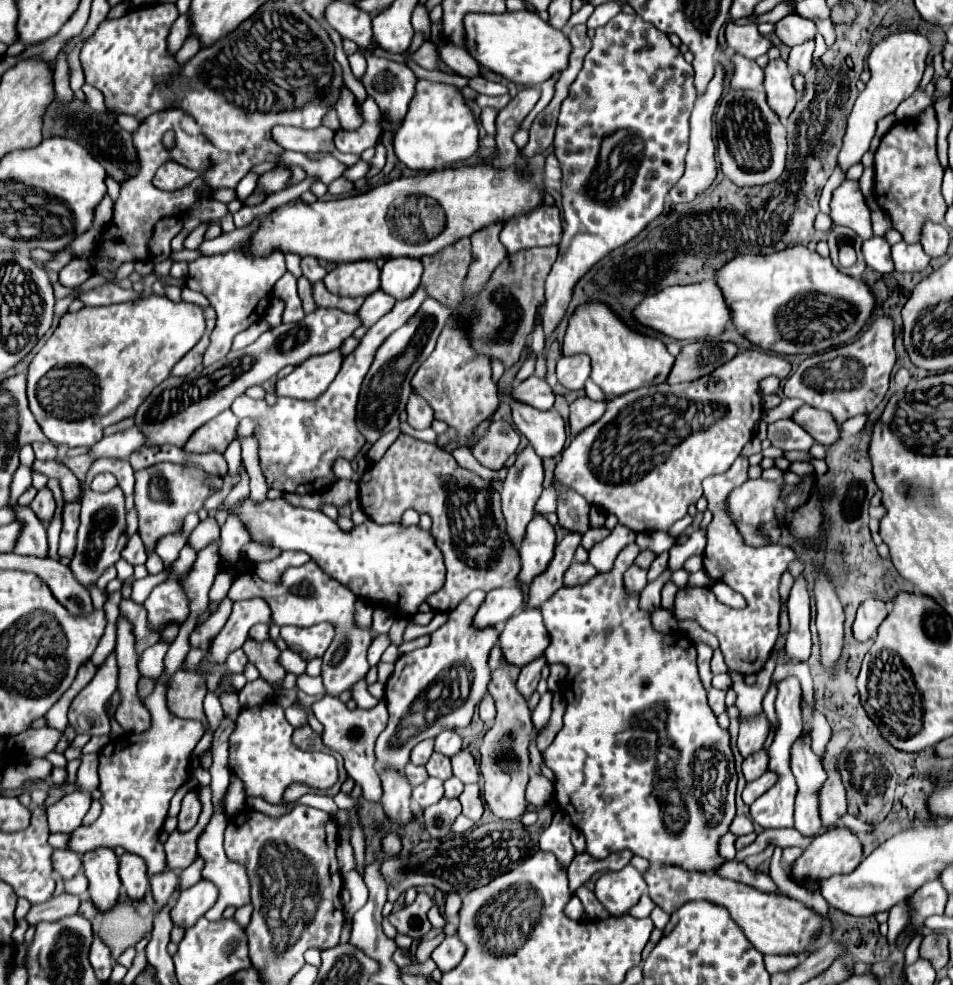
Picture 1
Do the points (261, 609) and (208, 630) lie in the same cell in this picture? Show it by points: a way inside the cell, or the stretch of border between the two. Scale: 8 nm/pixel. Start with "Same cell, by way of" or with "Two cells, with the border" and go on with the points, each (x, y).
Two cells, with the border (210, 649), (211, 643), (215, 640), (215, 637), (219, 636), (219, 633), (223, 630), (225, 623), (227, 623), (228, 618), (231, 616), (234, 602)

